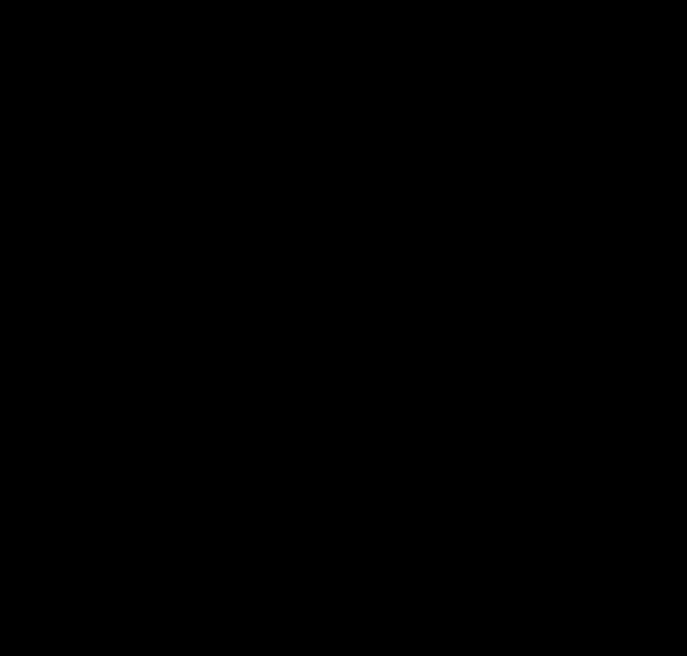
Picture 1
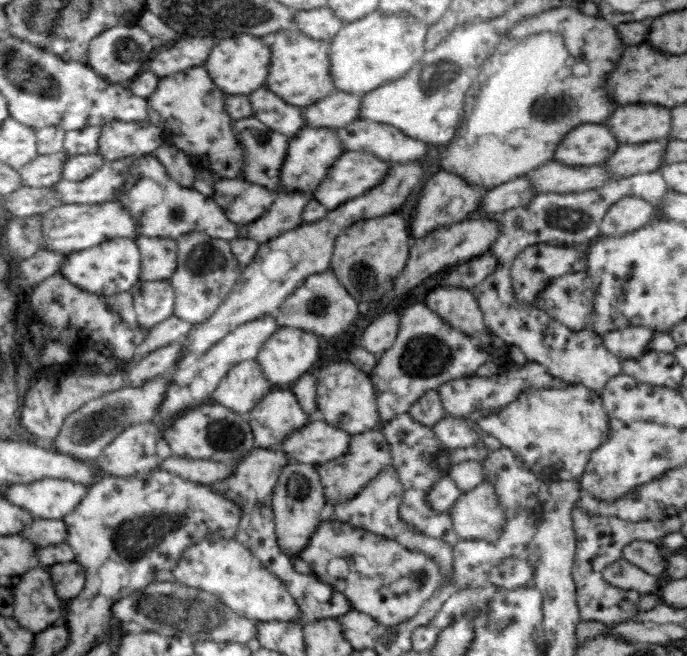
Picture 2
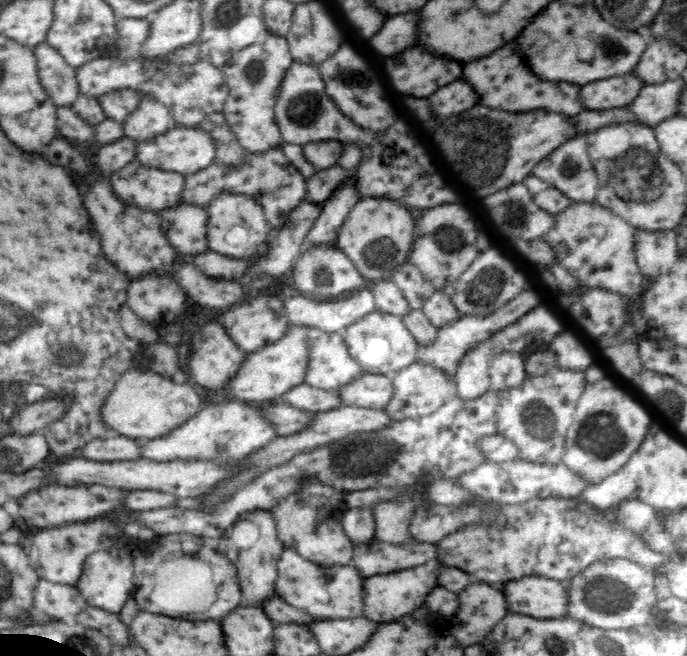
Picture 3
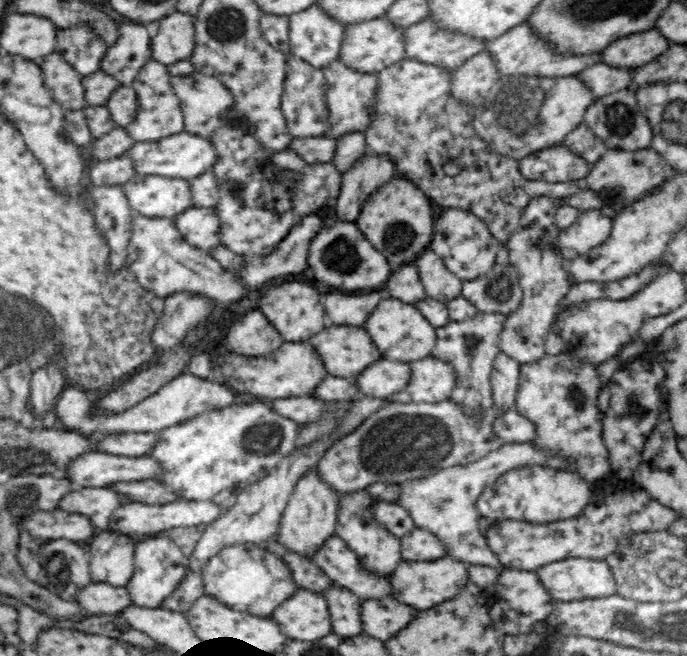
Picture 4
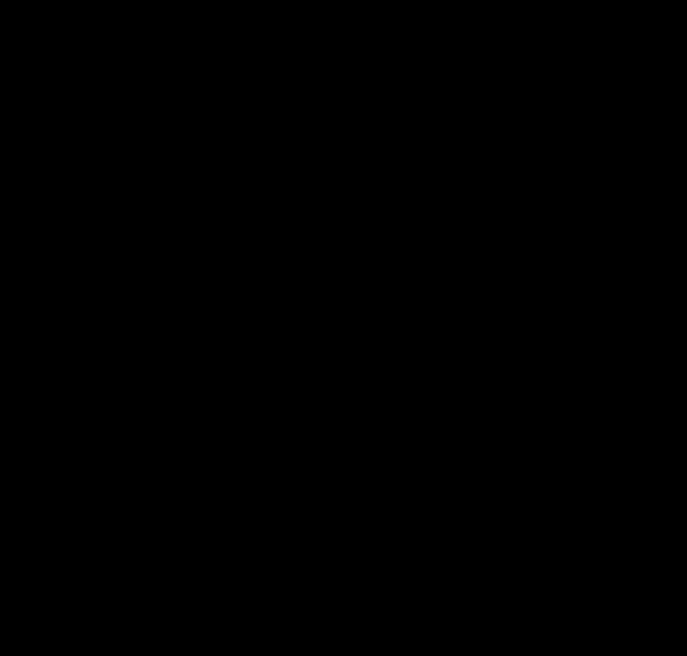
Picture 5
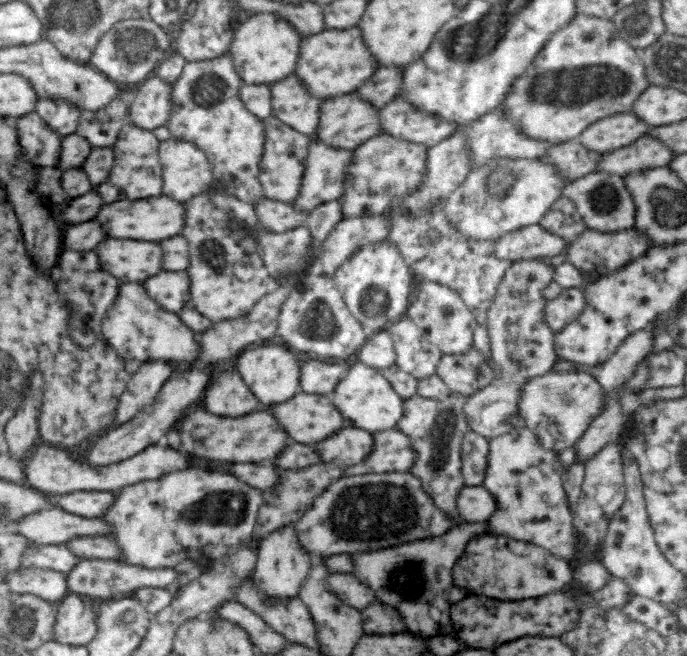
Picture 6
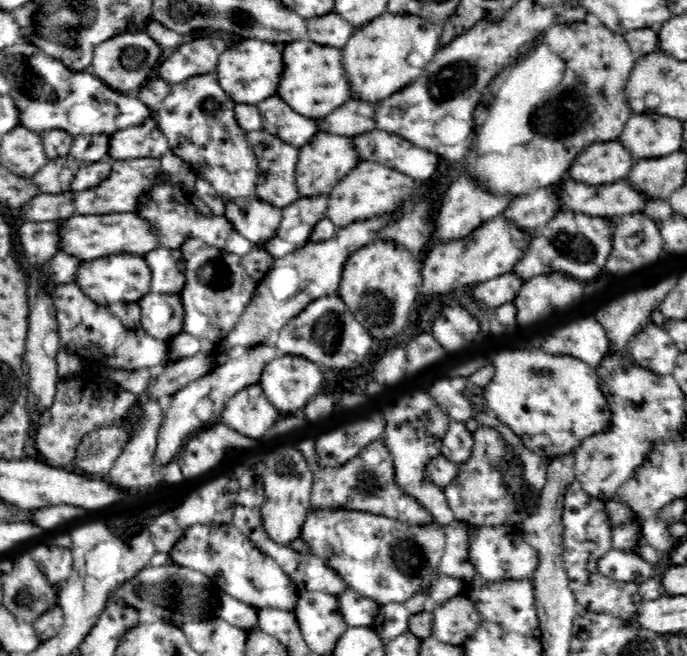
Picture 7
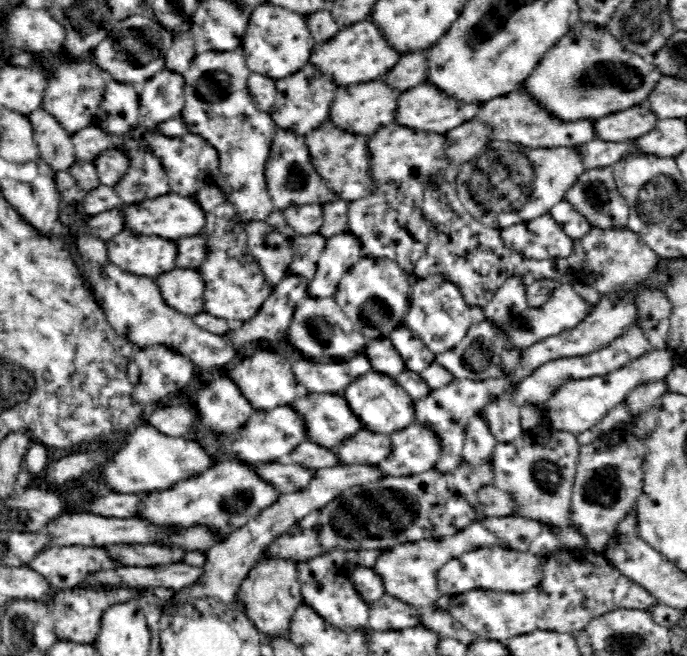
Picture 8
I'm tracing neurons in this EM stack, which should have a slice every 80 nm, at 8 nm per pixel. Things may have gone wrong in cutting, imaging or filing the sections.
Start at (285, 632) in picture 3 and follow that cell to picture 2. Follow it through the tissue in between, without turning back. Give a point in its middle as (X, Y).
(286, 638)

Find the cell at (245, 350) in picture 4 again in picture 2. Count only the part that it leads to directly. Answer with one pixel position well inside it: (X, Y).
(245, 385)

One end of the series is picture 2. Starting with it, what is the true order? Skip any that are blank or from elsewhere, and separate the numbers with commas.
2, 7, 6, 4, 8, 3

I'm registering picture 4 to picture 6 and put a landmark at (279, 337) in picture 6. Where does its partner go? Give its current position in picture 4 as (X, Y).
(304, 271)

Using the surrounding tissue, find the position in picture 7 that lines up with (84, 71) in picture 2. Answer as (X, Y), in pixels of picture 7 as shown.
(88, 81)

